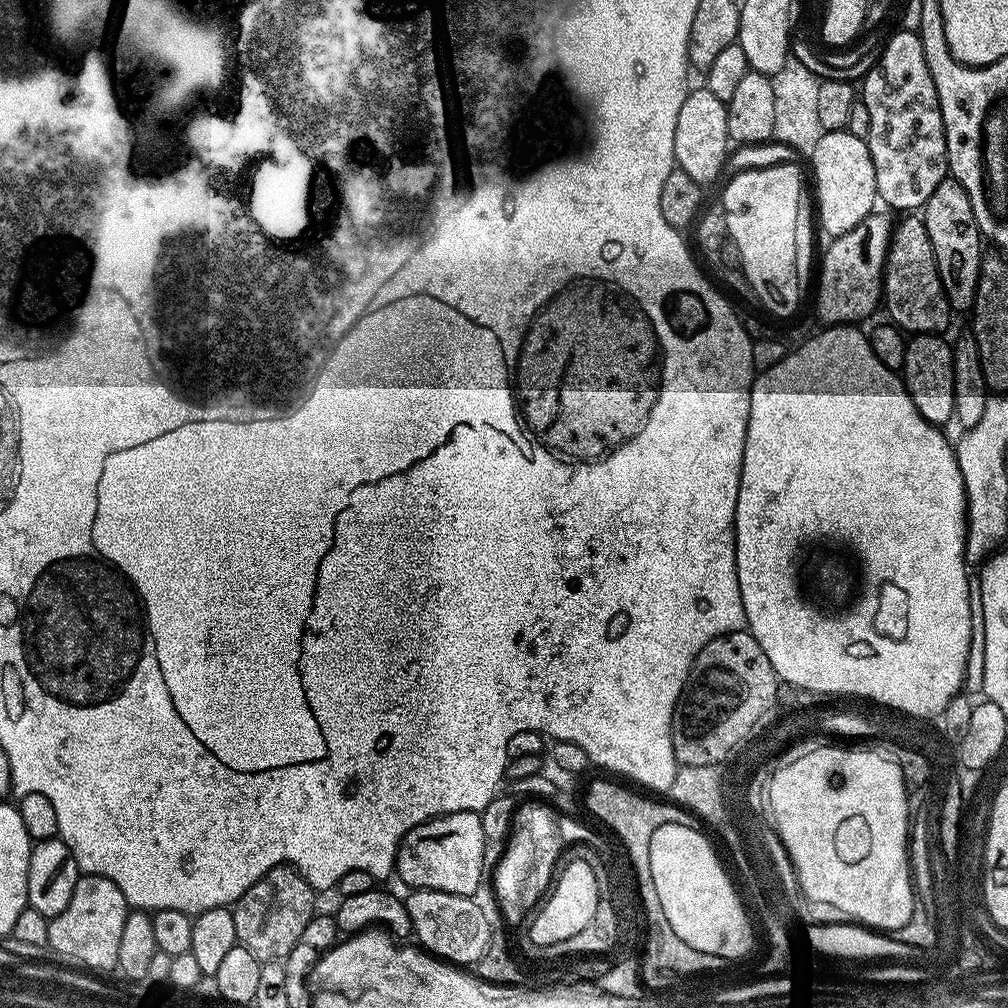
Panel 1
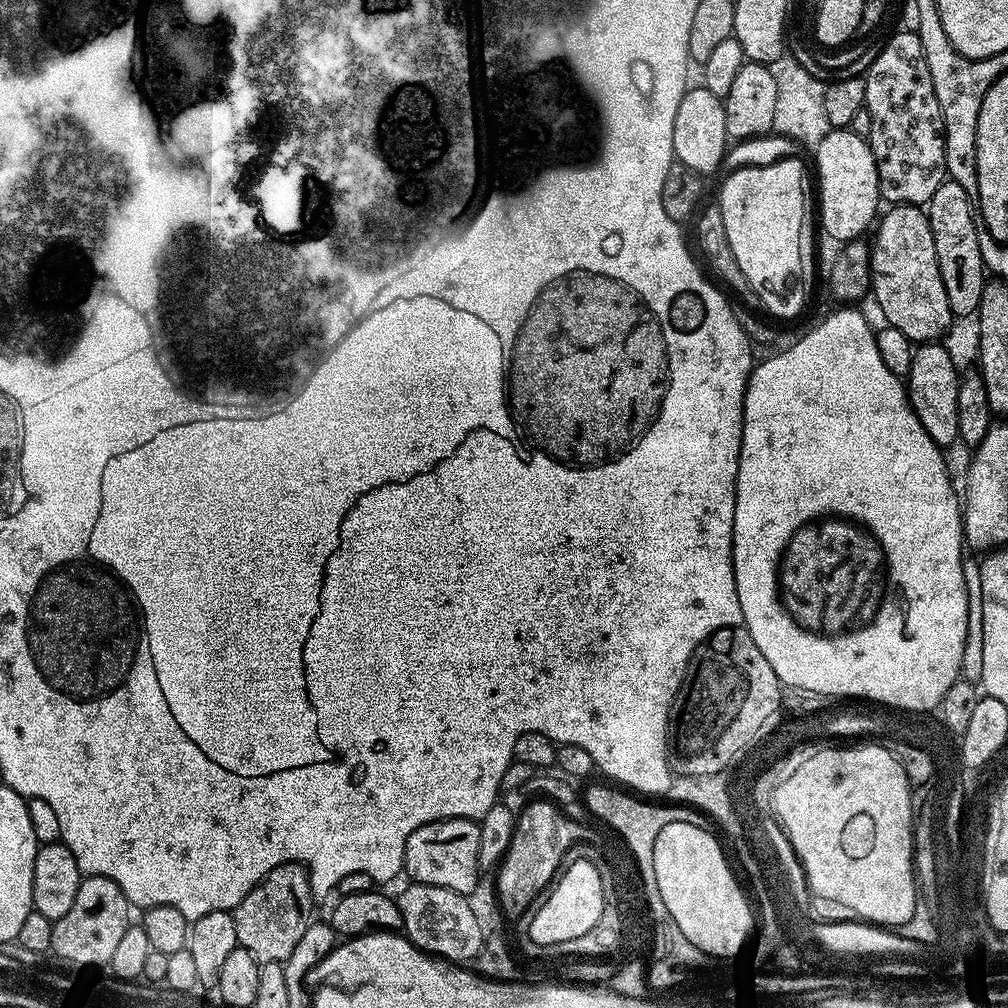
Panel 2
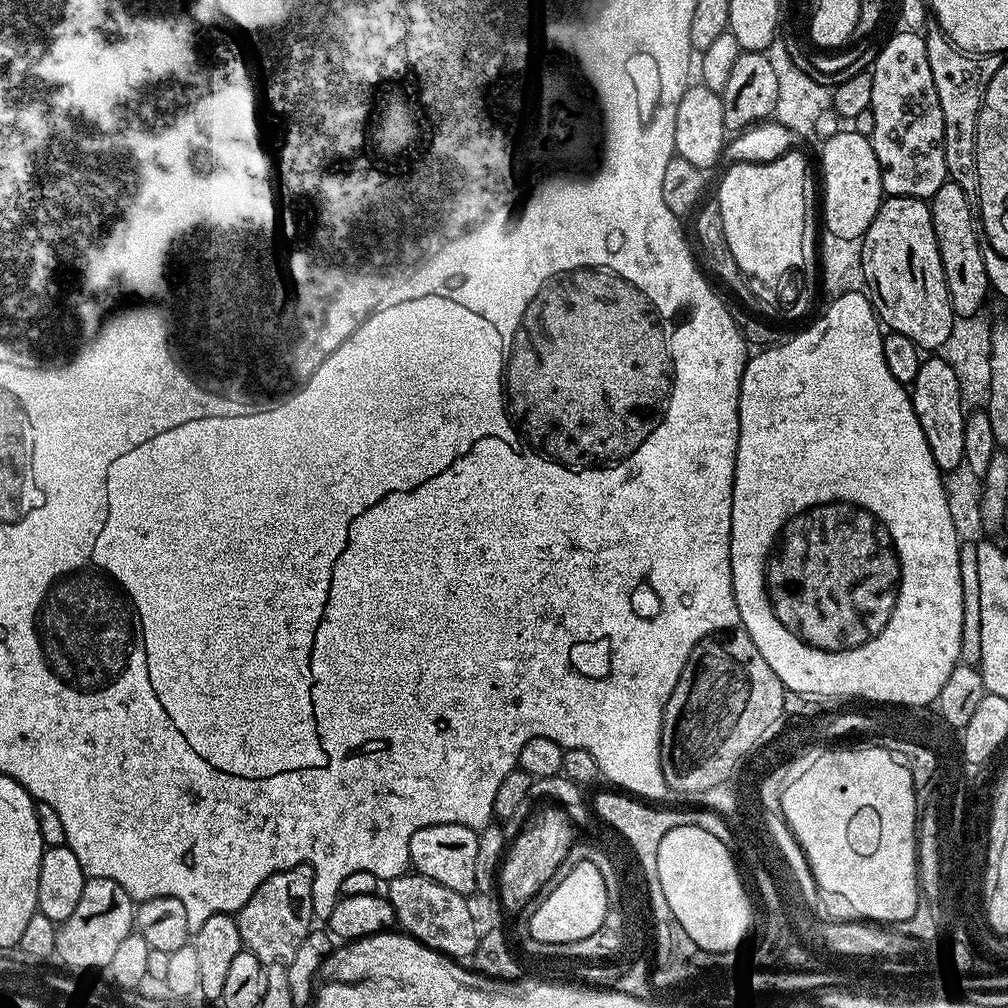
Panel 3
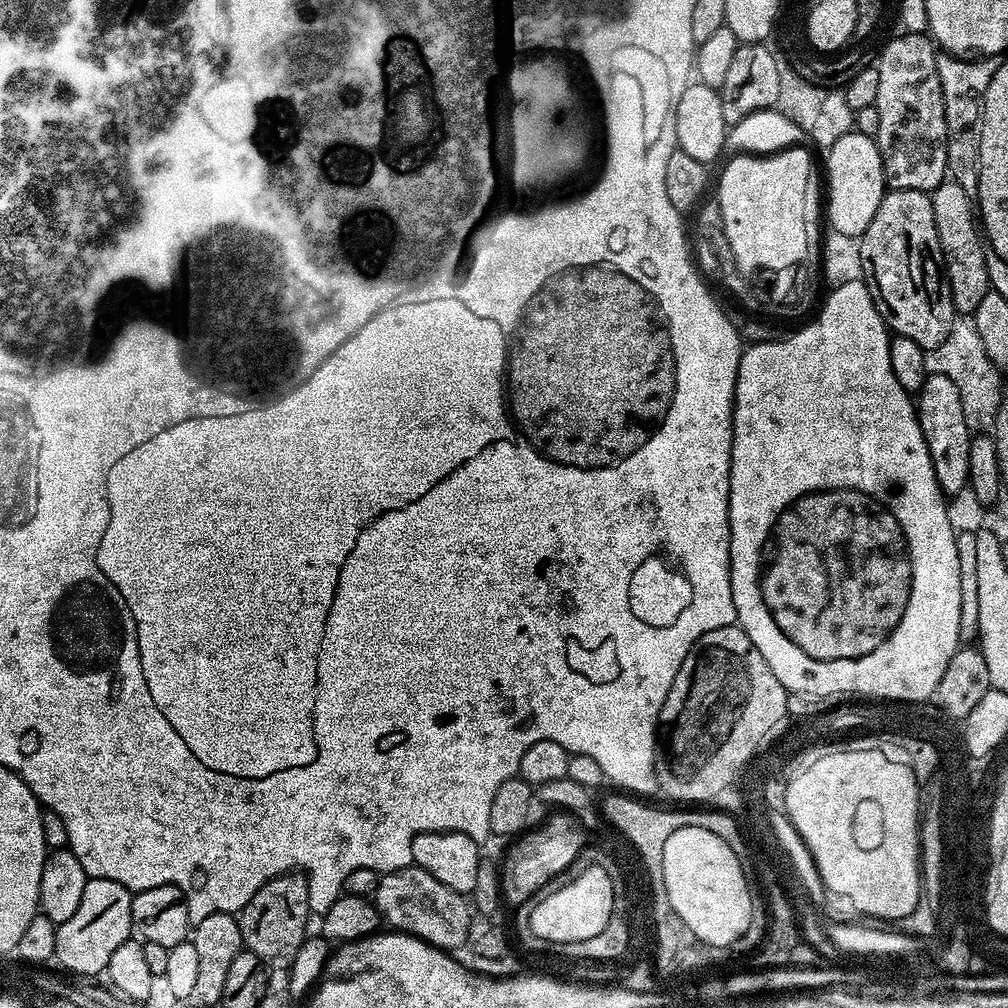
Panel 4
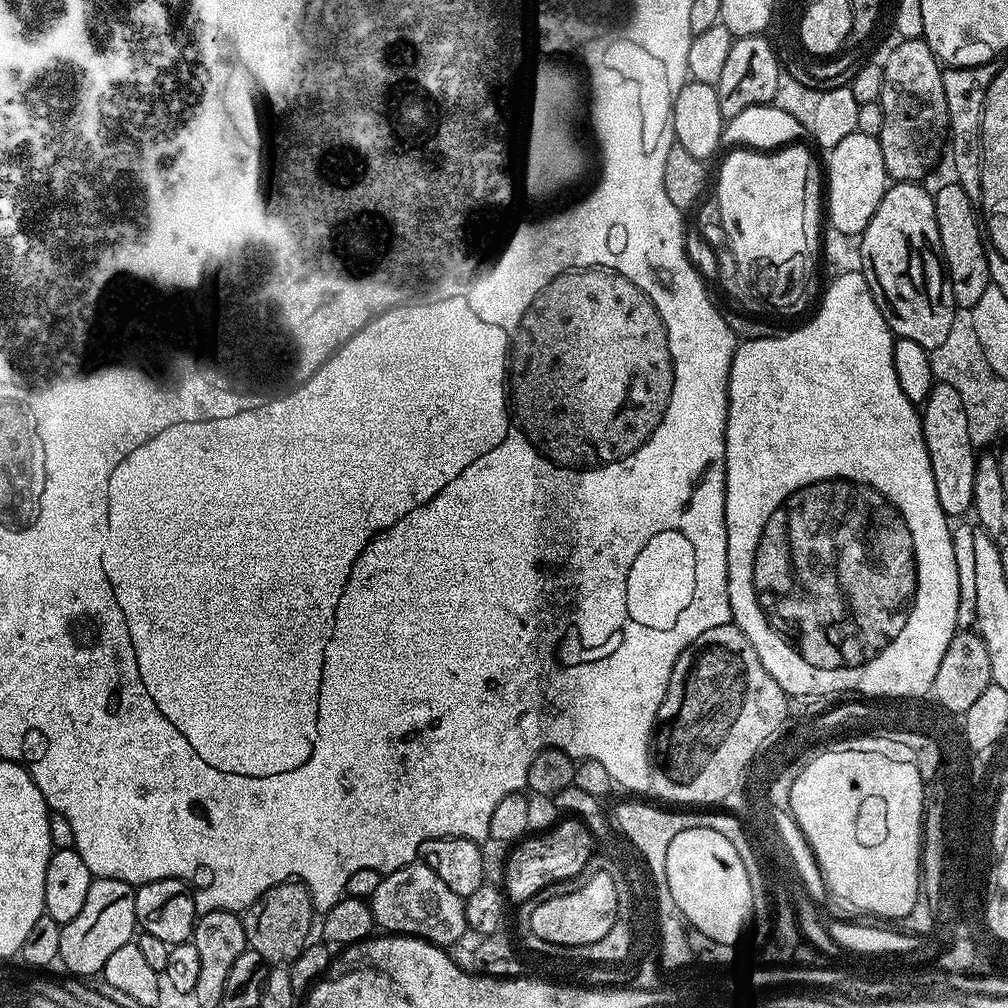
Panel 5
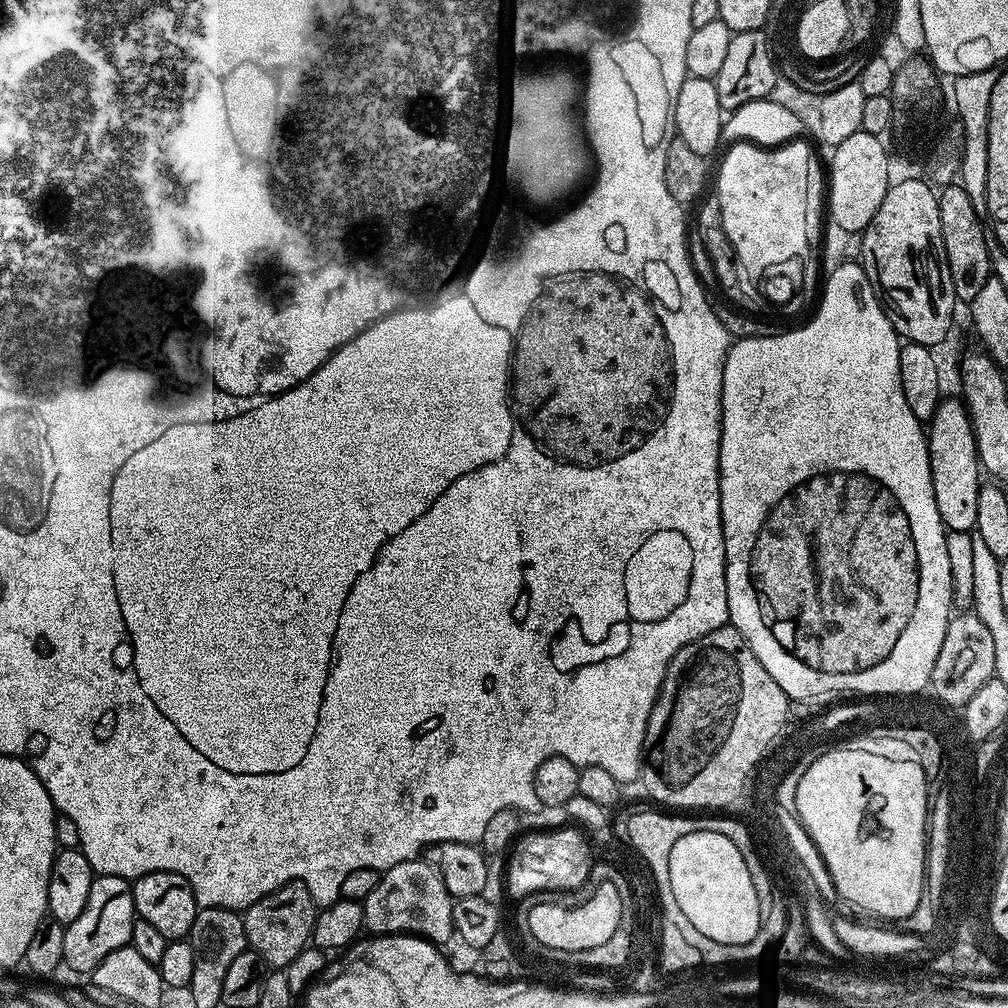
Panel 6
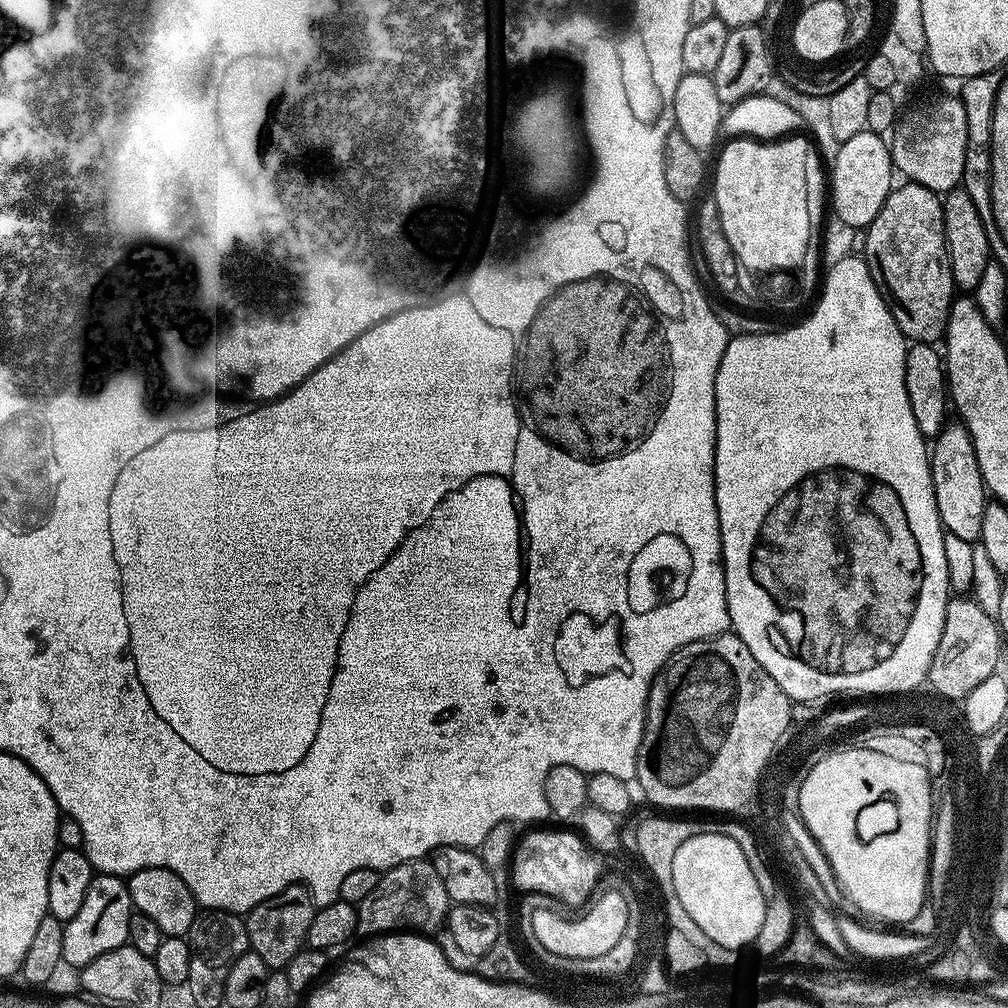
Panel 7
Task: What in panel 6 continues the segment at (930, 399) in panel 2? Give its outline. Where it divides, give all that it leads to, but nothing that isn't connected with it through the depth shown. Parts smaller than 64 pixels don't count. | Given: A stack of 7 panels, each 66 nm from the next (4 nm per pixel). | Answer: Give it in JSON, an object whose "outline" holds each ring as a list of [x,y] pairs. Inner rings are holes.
{"outline":[[[960,398],[941,399],[933,412],[931,420],[926,424],[928,438],[928,461],[930,474],[934,486],[934,502],[938,502],[938,514],[942,518],[948,532],[969,532],[976,526],[978,518],[978,494],[982,485],[982,465],[978,446],[976,445],[976,432],[972,428],[972,418],[968,414],[968,405]]]}

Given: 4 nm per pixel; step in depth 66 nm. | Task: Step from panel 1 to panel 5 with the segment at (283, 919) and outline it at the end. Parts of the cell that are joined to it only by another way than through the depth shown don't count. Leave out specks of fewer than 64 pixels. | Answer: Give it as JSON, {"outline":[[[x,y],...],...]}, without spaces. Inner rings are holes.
{"outline":[[[303,882],[275,884],[242,913],[248,948],[262,954],[265,965],[291,965],[292,961],[300,956],[300,951],[309,943],[308,935],[314,932],[312,916],[314,917],[314,909],[307,884]]]}

